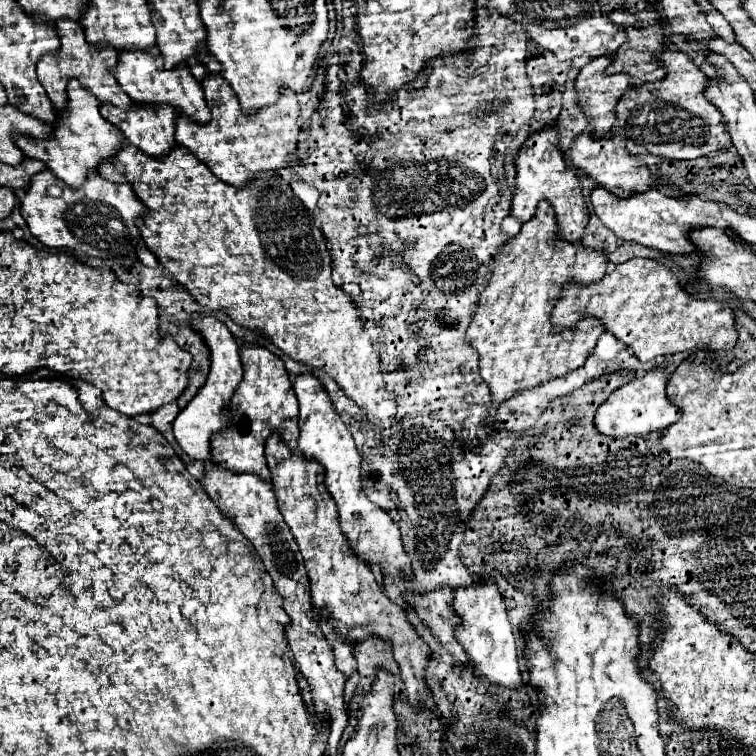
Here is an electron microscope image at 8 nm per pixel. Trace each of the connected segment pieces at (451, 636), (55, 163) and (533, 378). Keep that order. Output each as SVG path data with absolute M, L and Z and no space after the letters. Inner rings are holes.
M443 586L439 590L427 592L427 594L407 594L407 602L413 604L417 616L423 620L423 624L433 632L433 636L441 642L441 646L461 664L467 664L467 654L461 648L461 644L455 640L455 628L459 626L461 618L455 614L451 602L453 602L453 590L449 586Z
M75 78L69 80L67 94L69 106L63 112L63 116L57 118L55 136L51 140L35 140L25 136L21 138L17 134L17 146L27 158L45 162L47 168L57 178L61 178L69 188L81 188L87 182L89 172L95 172L103 160L113 158L123 148L125 136L99 114L99 102L93 98L93 94L83 90Z
M539 202L535 216L521 226L521 232L505 244L505 248L495 256L495 268L491 272L491 280L487 288L481 292L477 310L473 314L473 320L467 328L467 344L471 344L479 352L479 370L481 378L487 382L491 390L491 404L499 406L501 402L509 400L511 394L517 394L521 390L529 390L533 386L539 386L543 382L549 382L553 378L561 378L567 372L579 368L585 364L589 354L593 352L599 336L605 332L603 324L597 318L583 318L575 330L563 330L555 332L549 318L551 310L557 304L563 282L573 282L587 286L595 280L601 280L607 270L607 260L601 252L583 248L581 244L569 244L565 240L559 240L555 224L555 212L549 206L549 202ZM549 240L555 240L555 246L549 246Z

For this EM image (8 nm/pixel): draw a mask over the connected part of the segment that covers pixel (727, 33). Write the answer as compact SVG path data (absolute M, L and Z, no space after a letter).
M717 10L705 11L706 20L719 36L723 36L727 42L735 42L734 31L731 30L729 22Z

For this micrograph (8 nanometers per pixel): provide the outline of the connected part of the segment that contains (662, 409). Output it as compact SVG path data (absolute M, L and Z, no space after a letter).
M649 370L643 378L635 378L629 384L617 388L597 410L595 428L603 436L643 436L649 432L665 430L677 418L681 418L681 410L673 406L665 396L667 378L663 370Z

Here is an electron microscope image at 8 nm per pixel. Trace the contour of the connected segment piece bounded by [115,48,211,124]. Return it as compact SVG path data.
M157 48L149 52L121 52L119 62L115 66L115 78L125 90L125 94L129 94L131 100L137 104L143 104L143 106L171 104L171 106L177 106L183 116L187 116L197 124L205 124L211 120L211 112L207 108L201 82L193 78L187 64L175 66L173 70L165 70L163 56Z

